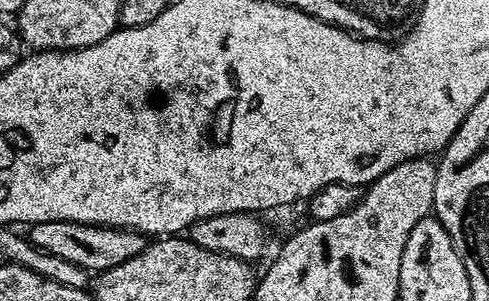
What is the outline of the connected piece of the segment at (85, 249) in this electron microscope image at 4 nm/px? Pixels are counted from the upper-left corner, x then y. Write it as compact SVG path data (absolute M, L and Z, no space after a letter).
M47 221L34 223L28 228L27 238L34 247L47 253L55 253L55 257L63 257L63 261L75 261L75 265L83 265L90 273L100 273L143 253L147 245L146 236L137 231L119 229L118 227L96 227L71 221Z

